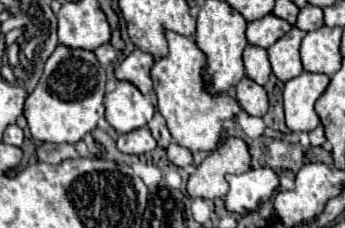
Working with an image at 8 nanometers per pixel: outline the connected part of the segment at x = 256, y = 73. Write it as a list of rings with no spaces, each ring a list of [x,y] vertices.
[[[248,44],[244,50],[244,66],[246,66],[246,74],[258,82],[258,84],[266,84],[268,76],[272,74],[270,68],[270,60],[268,60],[268,52],[260,46],[252,46]]]

